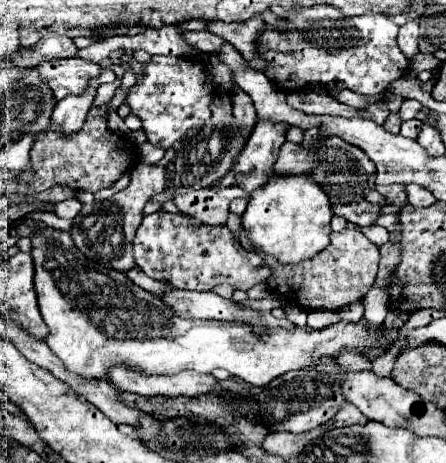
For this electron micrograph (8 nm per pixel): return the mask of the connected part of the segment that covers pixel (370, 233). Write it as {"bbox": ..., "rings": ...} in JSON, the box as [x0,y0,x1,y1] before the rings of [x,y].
{"bbox":[360,225,390,247],"rings":[[[368,225],[368,227],[362,227],[360,231],[362,231],[372,243],[376,243],[378,247],[384,245],[384,243],[388,243],[388,237],[390,237],[390,233],[388,233],[384,227],[378,227],[378,225]]]}

